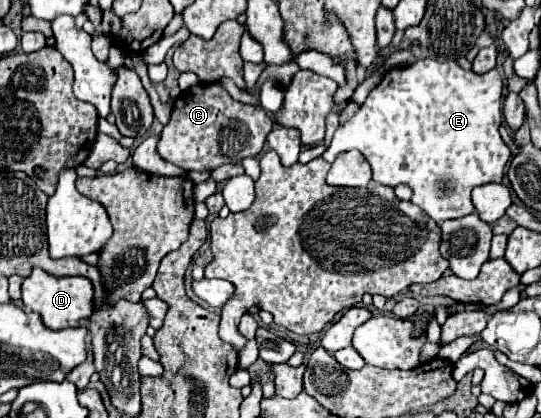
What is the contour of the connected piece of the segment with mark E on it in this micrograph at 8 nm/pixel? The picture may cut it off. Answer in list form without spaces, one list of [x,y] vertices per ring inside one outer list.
[[[416,60],[412,66],[390,70],[384,76],[384,80],[370,92],[358,112],[334,132],[332,144],[322,154],[322,158],[332,162],[338,154],[356,148],[370,162],[372,180],[384,186],[410,186],[410,202],[420,206],[434,222],[440,224],[444,220],[462,218],[474,210],[470,200],[472,188],[486,182],[502,182],[504,166],[510,160],[510,148],[502,142],[498,132],[504,122],[502,92],[504,80],[498,70],[474,74],[472,70],[462,70],[454,60]]]

